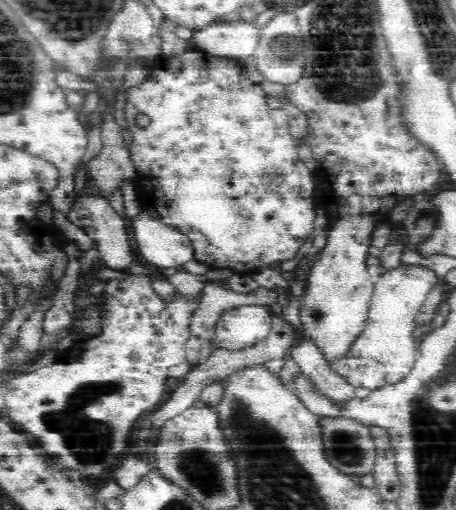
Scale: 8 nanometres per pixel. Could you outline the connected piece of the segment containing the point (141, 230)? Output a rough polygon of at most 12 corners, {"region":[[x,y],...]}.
{"region":[[141,212],[131,218],[141,257],[159,268],[193,257],[191,240]]}

